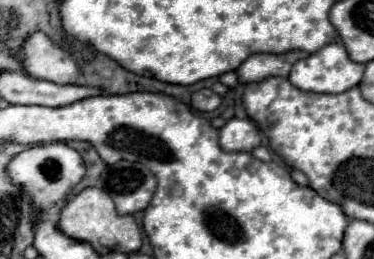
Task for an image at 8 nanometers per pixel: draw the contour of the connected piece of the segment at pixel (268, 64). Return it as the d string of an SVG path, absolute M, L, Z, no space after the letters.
M289 51L281 55L273 53L255 53L251 55L241 67L237 69L239 81L249 83L249 81L261 81L267 77L287 77L293 63L299 59L305 59L309 53L305 51Z

